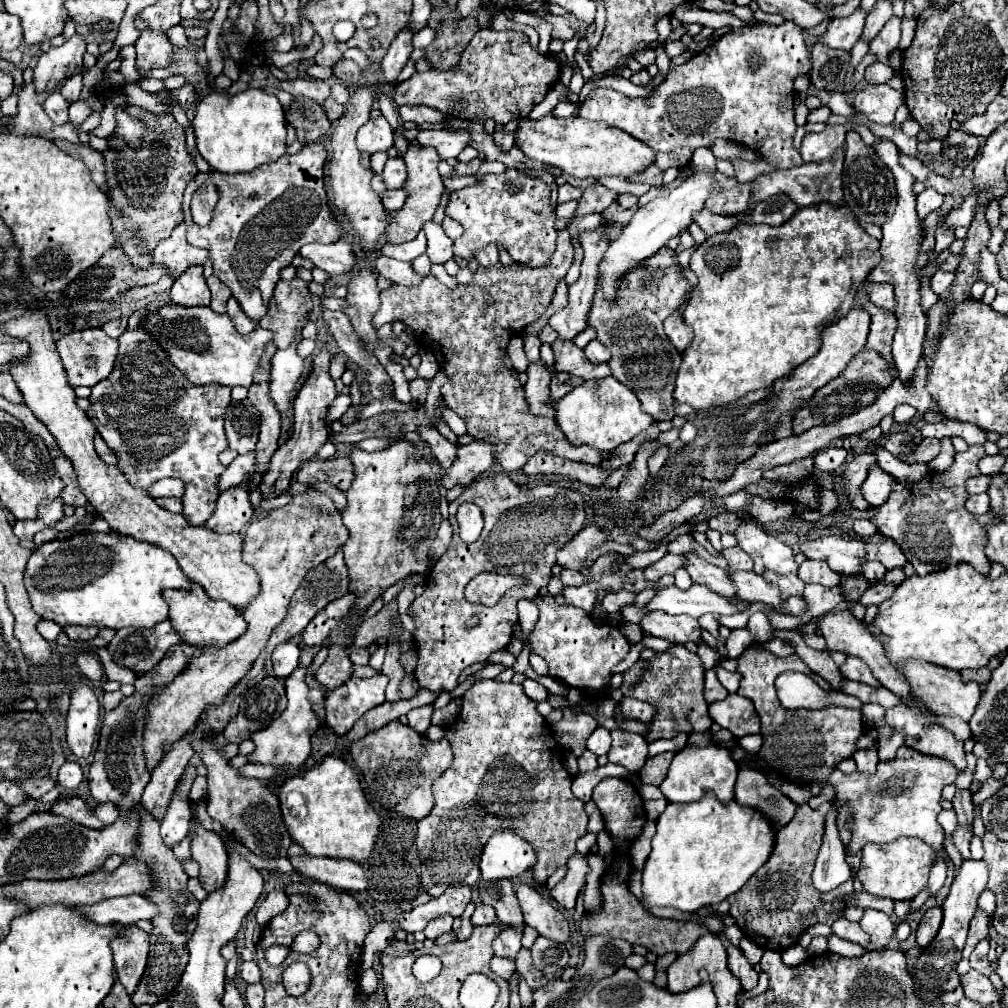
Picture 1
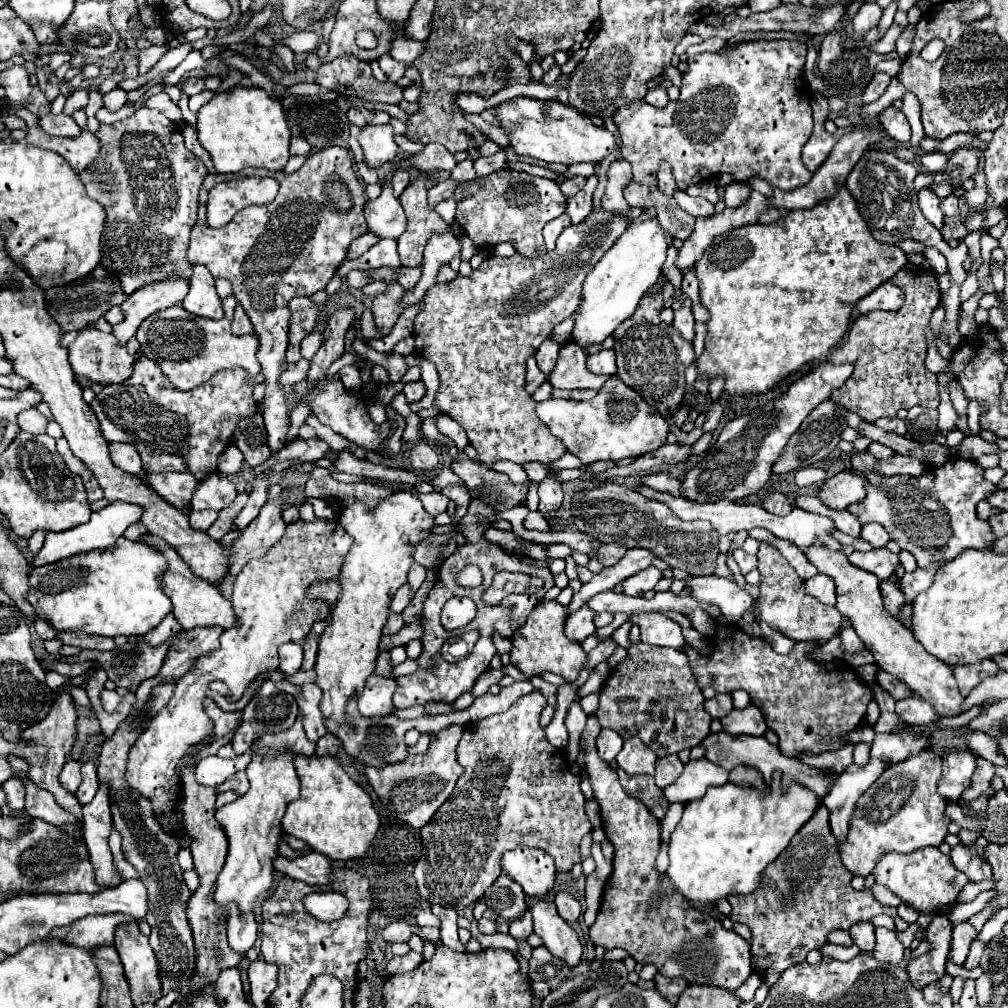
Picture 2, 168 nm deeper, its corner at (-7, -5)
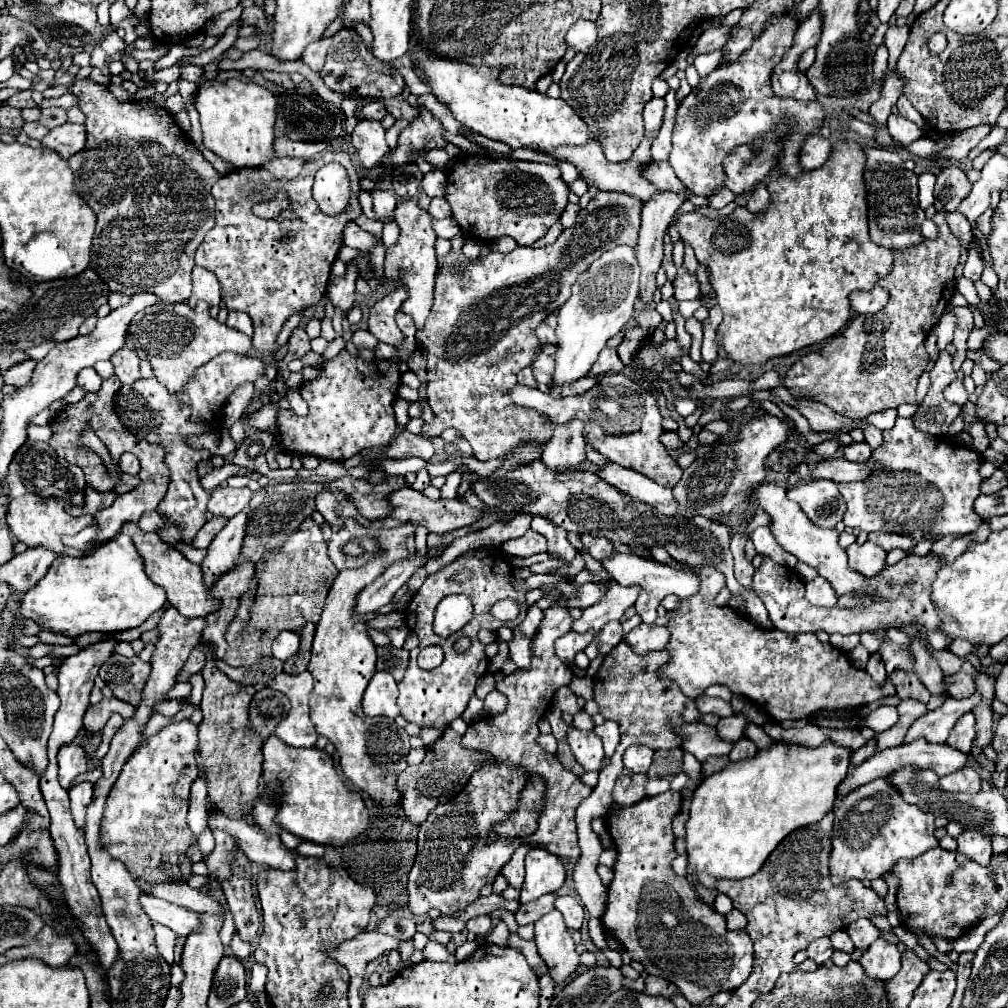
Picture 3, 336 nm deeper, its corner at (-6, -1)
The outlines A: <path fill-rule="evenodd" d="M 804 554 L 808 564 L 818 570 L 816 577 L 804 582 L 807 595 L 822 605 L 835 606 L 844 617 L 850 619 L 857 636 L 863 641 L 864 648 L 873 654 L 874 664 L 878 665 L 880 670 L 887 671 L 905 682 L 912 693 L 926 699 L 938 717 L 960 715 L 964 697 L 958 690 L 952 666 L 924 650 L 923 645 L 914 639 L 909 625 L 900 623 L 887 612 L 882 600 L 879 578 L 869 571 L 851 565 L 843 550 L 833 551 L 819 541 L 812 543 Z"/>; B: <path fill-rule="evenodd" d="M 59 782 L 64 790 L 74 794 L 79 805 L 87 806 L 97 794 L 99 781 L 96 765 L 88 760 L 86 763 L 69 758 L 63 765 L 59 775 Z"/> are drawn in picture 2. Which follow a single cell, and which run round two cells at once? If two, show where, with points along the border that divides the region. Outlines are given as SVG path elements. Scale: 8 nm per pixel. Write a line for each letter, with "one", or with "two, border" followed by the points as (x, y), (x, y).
A: two, border (818, 573), (825, 574), (834, 583), (835, 605)
B: two, border (82, 763), (80, 767), (81, 781), (74, 793)

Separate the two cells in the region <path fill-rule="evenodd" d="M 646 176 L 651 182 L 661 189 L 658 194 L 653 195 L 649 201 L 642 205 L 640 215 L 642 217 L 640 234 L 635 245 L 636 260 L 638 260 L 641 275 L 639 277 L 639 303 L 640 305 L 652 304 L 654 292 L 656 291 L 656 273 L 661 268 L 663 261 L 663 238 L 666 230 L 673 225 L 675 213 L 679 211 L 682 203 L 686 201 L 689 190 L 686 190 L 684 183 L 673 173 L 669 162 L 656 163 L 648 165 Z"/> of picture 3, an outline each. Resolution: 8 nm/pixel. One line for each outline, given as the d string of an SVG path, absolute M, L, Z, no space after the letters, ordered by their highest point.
M669 162L656 163L648 165L646 176L651 182L658 187L658 189L677 192L678 194L689 194L684 183L673 173L673 169Z
M661 190L641 207L642 211L640 211L640 215L642 217L642 225L640 226L640 234L638 235L635 250L636 260L638 260L641 269L641 275L639 277L639 303L642 306L653 303L652 297L654 297L654 292L657 289L656 273L661 268L663 261L662 240L664 233L673 225L675 213L679 211L679 208L686 199L687 196L685 194Z

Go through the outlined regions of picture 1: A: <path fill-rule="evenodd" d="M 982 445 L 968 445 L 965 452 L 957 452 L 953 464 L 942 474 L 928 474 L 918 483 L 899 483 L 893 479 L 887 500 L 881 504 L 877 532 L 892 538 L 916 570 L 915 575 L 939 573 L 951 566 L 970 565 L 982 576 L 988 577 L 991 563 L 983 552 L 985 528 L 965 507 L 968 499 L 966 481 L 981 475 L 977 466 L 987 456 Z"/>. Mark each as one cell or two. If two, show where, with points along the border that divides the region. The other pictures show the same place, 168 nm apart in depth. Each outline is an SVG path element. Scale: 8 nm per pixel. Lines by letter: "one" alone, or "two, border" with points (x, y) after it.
A: one

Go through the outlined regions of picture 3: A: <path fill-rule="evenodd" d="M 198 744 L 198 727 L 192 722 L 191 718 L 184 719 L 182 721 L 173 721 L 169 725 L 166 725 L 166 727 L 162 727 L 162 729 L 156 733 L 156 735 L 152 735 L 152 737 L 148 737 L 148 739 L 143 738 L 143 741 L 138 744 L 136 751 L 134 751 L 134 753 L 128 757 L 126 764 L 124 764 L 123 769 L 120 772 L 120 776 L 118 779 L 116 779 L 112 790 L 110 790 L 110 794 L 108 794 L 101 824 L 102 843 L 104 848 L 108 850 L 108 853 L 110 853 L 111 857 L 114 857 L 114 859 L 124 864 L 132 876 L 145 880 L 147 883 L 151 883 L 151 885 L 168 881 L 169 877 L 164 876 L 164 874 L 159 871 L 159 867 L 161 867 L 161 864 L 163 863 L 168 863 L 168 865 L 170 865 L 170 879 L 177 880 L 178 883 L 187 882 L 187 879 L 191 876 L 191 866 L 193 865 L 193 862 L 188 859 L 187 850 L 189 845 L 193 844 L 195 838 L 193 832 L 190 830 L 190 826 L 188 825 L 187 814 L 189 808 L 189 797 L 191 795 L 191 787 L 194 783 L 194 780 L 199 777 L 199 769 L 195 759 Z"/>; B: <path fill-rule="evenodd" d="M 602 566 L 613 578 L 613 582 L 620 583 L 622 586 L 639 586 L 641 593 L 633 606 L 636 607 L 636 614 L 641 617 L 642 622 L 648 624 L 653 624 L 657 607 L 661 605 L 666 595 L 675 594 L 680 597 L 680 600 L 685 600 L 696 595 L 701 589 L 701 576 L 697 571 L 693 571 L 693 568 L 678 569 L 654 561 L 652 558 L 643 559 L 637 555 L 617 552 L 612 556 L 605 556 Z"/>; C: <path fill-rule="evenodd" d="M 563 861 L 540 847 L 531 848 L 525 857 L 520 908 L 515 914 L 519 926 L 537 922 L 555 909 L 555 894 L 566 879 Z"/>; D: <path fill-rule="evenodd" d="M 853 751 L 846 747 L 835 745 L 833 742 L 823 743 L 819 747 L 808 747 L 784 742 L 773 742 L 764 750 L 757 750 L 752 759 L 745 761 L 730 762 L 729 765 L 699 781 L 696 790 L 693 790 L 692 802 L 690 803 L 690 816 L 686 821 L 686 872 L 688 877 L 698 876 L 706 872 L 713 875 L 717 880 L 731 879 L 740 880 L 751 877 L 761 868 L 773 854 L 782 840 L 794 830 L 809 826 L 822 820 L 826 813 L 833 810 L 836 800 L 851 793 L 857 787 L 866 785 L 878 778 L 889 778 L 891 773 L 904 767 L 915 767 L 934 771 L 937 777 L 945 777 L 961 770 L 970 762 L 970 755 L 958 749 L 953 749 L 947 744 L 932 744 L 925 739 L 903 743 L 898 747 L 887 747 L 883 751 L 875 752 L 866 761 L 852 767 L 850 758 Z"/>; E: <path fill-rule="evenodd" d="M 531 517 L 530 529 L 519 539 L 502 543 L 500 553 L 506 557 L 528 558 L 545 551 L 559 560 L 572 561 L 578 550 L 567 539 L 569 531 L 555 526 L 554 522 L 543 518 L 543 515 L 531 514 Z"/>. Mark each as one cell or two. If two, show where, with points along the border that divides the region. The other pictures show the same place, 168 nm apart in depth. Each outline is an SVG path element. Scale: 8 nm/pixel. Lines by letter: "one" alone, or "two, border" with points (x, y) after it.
A: one
B: one
C: two, border (554, 893), (542, 894), (530, 902), (520, 904)
D: two, border (849, 770), (837, 784), (834, 792), (837, 799)
E: two, border (530, 528), (539, 532), (546, 540), (547, 551)

